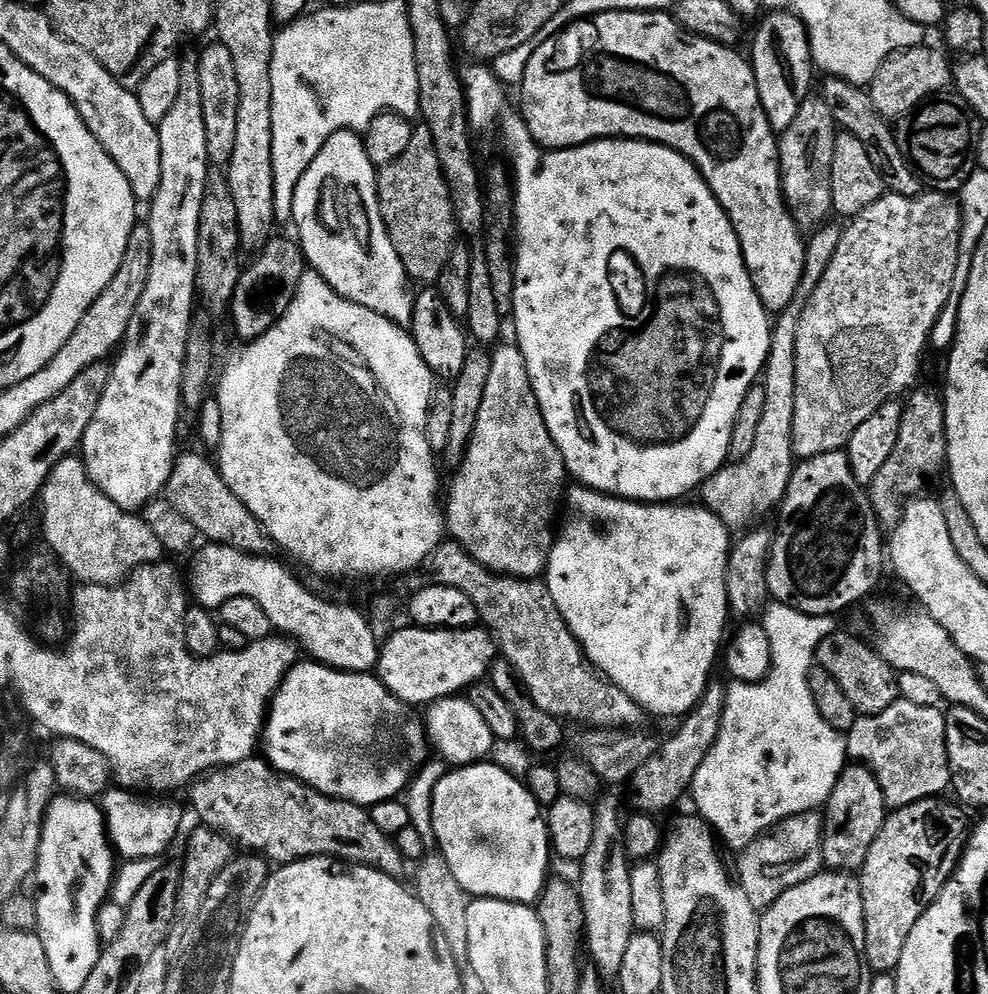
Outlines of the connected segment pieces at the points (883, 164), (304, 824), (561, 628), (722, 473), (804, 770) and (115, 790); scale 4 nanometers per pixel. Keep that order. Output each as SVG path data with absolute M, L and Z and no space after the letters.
M828 76L818 92L819 99L826 102L832 119L843 131L858 138L866 148L874 169L881 175L885 189L898 196L918 196L922 191L921 177L917 176L912 165L908 163L898 136L892 133L893 125L874 106L871 95L861 85L839 80L837 76Z
M249 758L237 764L217 768L201 776L191 785L192 808L200 815L199 823L203 827L219 832L233 845L241 844L244 847L241 849L259 854L276 866L292 864L296 860L310 856L326 856L341 862L363 862L367 867L379 868L388 876L397 875L398 870L391 864L392 856L394 857L393 849L380 845L382 833L361 805L351 804L345 800L333 800L331 796L315 792L299 780L276 771L267 759L256 759Z
M441 542L426 561L427 579L434 584L454 586L454 590L462 590L474 602L476 615L482 621L483 627L492 633L499 651L512 663L514 671L520 675L528 696L545 712L548 718L564 718L569 716L580 724L588 724L589 729L639 729L646 719L644 709L639 708L616 684L613 684L603 672L597 672L596 667L584 655L584 647L577 642L570 626L562 618L554 598L550 598L550 590L543 579L520 580L517 576L502 576L491 572L474 559L461 544Z
M832 224L829 228L820 226L807 241L804 250L804 273L796 291L796 297L790 306L775 317L772 324L772 345L768 351L768 361L764 364L762 383L766 392L766 404L759 419L757 438L750 454L741 460L733 459L719 468L707 482L700 485L698 496L701 496L703 507L713 512L729 530L747 529L755 525L759 516L775 509L781 503L788 489L794 467L792 451L792 435L794 434L794 402L796 401L796 335L798 322L804 305L814 294L818 282L822 282L822 274L830 266L834 254L838 250L838 242L842 235L841 225Z
M769 603L763 609L764 617L762 623L766 630L766 638L770 638L770 654L772 655L772 665L766 674L764 680L759 680L757 684L747 684L741 680L732 680L729 683L728 693L722 699L722 711L720 713L720 732L717 734L716 741L713 742L713 748L705 756L705 761L698 767L697 774L690 789L690 799L696 803L695 811L708 821L708 825L712 827L713 832L721 841L724 840L730 847L735 850L743 850L748 845L753 844L757 838L764 835L765 832L776 827L780 821L797 816L803 812L820 810L827 805L830 794L834 790L834 786L840 781L840 776L844 773L846 761L849 759L847 739L834 726L830 726L824 718L822 718L816 703L812 698L812 691L808 686L808 676L812 673L816 664L816 647L827 638L830 633L837 631L838 624L832 616L811 616L805 612L794 610L785 604Z
M119 786L109 787L104 793L102 807L104 822L108 825L108 838L113 849L125 861L163 857L163 852L175 842L176 835L180 832L180 812L160 800L163 799L149 798Z

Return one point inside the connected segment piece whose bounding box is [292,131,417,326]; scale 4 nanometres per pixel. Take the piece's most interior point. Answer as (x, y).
(336, 207)

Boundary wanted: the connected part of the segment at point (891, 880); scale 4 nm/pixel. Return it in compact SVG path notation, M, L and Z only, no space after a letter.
M944 798L920 800L905 808L889 811L885 815L878 838L874 838L874 846L870 846L866 854L866 862L858 873L858 879L866 922L864 955L867 967L873 973L895 973L902 958L902 950L906 946L906 938L910 938L910 930L914 930L918 918L922 918L922 914L938 898L938 894L955 872L960 857L964 855L966 828L964 832L964 820L959 812L961 809L955 803L947 804L946 801Z

